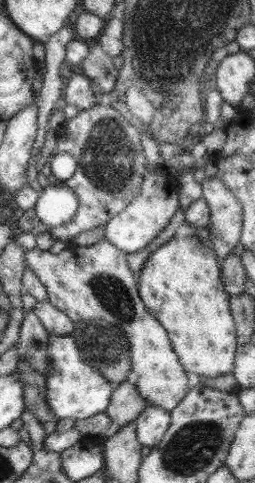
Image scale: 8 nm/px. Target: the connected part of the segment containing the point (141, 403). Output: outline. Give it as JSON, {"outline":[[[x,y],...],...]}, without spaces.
{"outline":[[[129,381],[114,385],[112,390],[109,407],[105,409],[107,417],[111,418],[116,426],[124,426],[141,413],[141,409],[147,407],[147,400],[139,394],[135,384]]]}

